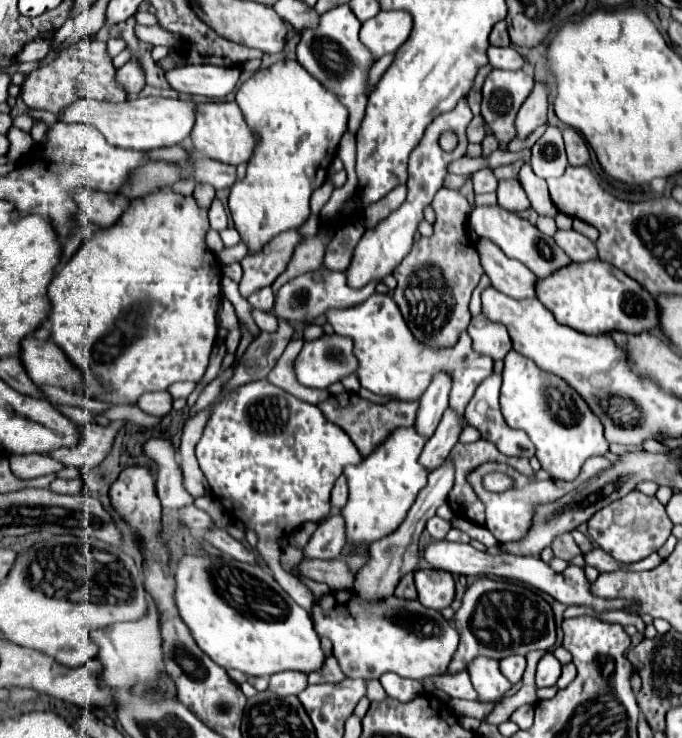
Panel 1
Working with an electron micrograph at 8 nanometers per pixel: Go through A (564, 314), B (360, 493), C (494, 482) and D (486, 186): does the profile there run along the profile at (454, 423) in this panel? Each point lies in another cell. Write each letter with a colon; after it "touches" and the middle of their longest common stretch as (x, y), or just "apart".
A: apart
B: touches (419, 457)
C: apart
D: apart

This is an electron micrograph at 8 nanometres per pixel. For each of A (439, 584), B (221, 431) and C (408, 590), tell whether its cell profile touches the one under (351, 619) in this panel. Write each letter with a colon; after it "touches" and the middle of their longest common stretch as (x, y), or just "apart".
A: touches (427, 607)
B: touches (311, 609)
C: touches (403, 597)

